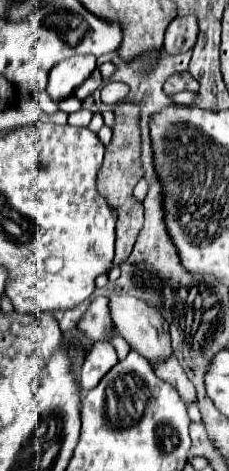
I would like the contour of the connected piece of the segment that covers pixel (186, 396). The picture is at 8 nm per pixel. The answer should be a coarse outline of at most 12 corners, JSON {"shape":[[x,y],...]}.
{"shape":[[169,355],[151,363],[159,379],[179,391],[185,405],[197,399],[183,367]]}

